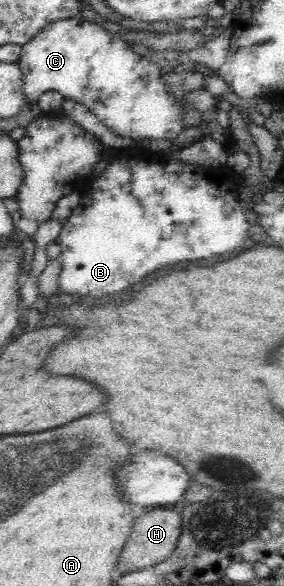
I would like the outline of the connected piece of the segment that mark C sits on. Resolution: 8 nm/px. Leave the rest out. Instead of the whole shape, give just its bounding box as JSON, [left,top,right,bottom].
[18,18,191,144]

